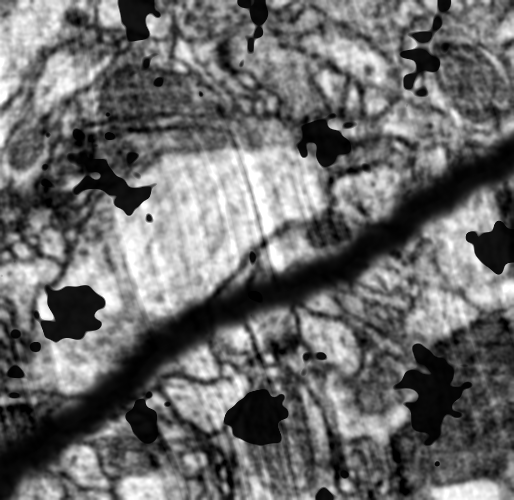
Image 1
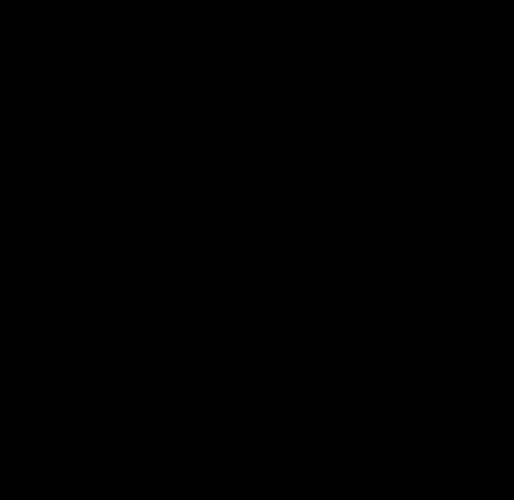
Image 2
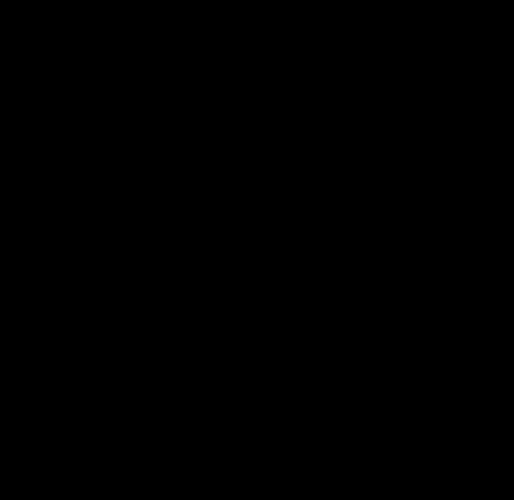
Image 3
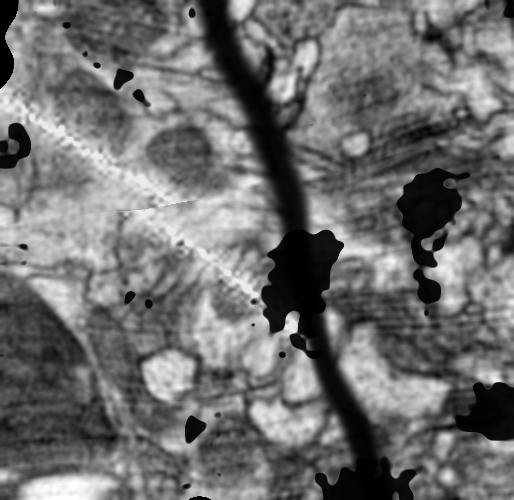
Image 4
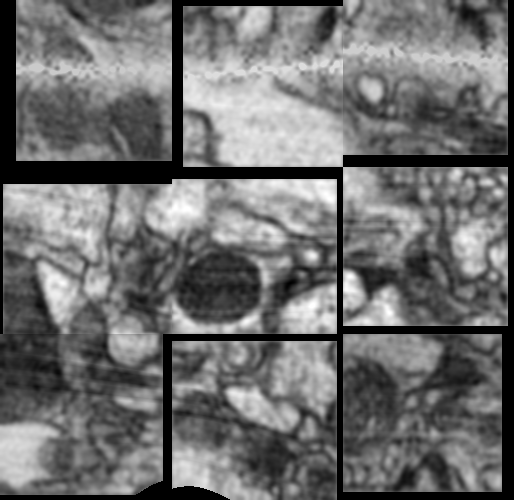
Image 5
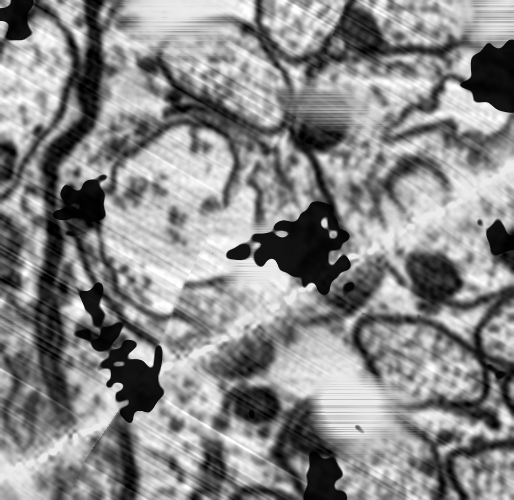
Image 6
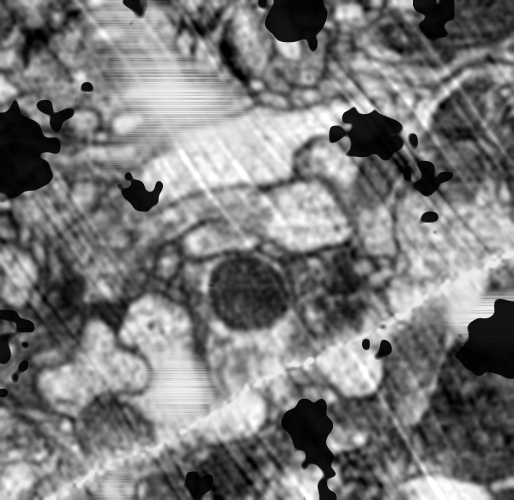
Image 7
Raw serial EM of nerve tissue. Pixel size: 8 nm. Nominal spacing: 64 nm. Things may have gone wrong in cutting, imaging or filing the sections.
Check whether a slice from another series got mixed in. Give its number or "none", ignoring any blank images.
6

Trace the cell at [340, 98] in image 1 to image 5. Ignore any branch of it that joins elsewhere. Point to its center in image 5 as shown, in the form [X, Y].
[252, 15]

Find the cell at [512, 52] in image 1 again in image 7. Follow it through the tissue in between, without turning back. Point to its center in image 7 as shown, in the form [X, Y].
[499, 56]

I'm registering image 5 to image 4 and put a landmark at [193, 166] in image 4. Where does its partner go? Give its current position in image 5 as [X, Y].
[144, 137]

